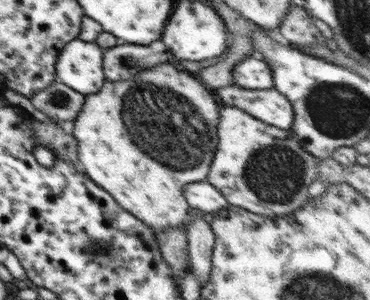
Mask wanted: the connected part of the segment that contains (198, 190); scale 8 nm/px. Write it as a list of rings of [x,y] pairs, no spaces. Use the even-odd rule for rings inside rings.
[[[207,181],[188,184],[183,193],[188,205],[196,211],[213,214],[230,206],[224,195]]]

